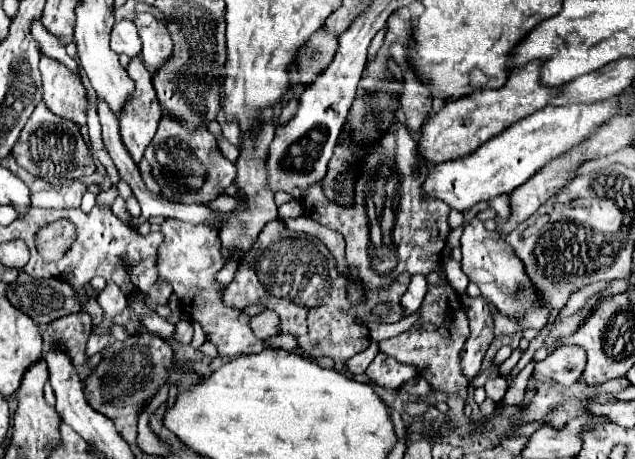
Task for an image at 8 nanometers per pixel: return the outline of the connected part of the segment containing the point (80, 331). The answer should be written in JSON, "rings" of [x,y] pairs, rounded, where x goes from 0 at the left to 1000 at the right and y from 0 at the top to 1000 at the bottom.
{"rings":[[[126,678],[82,699],[76,717],[66,721],[66,734],[72,747],[98,756],[117,795],[129,795],[139,782],[132,760],[142,721],[145,721],[145,695],[139,682]]]}

